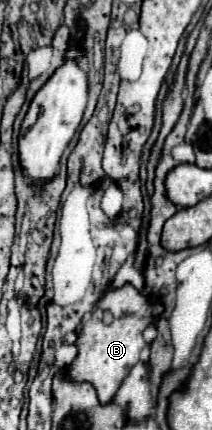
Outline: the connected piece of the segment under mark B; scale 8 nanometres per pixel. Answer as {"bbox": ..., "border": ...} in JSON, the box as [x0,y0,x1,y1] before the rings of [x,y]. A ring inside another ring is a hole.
{"bbox":[68,285,162,405],"border":[[[124,285],[116,291],[106,293],[78,333],[78,339],[74,343],[78,347],[78,355],[68,367],[68,377],[72,381],[92,383],[98,393],[98,401],[102,405],[110,403],[128,371],[138,363],[140,351],[146,345],[142,339],[142,331],[158,317],[158,311],[162,311],[162,307],[158,307],[158,303],[150,303],[150,299],[146,299],[132,285]],[[104,311],[110,311],[114,315],[112,325],[102,323]]]}

